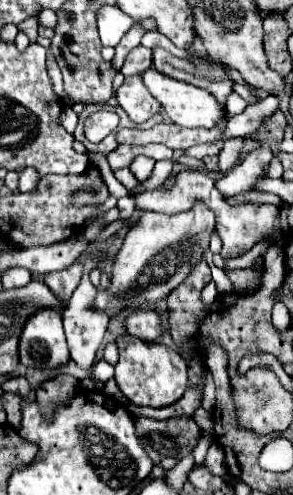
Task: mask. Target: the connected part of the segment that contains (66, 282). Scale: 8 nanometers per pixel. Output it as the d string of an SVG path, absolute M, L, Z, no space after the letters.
M74 261L70 267L66 267L62 271L48 273L44 277L44 283L50 287L50 291L54 291L54 295L68 301L70 295L74 293L74 289L80 285L80 277L82 277L82 265L78 261Z

